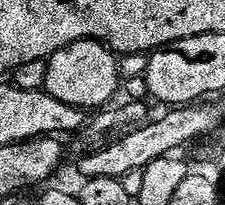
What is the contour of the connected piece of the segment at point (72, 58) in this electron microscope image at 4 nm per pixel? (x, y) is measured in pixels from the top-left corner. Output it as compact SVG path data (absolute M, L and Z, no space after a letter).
M80 40L76 44L68 44L68 48L60 48L46 62L46 93L52 95L63 104L75 106L87 112L97 111L111 105L114 93L120 90L118 77L119 55L108 49L103 42Z

